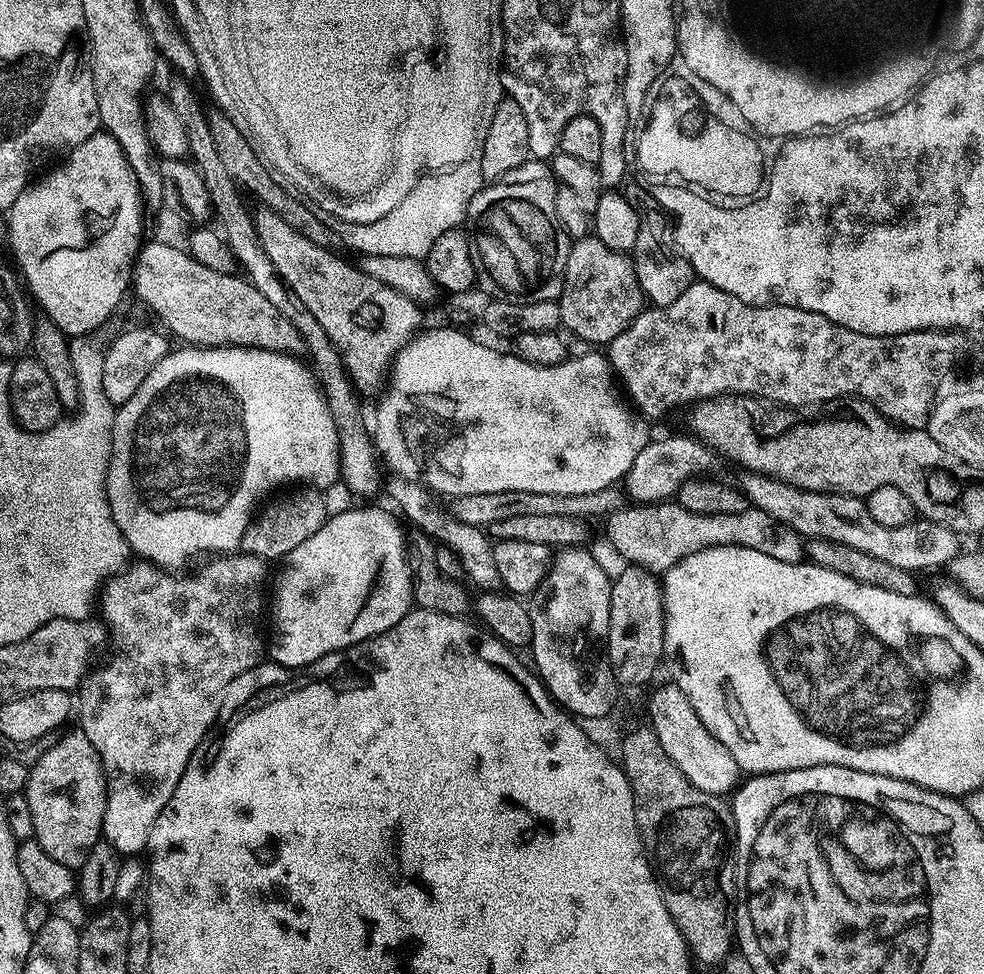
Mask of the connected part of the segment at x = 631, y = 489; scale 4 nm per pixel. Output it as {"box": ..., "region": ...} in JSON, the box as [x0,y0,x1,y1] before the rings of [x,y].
{"box":[622,436,713,504],"region":[[[664,436],[661,440],[649,439],[642,454],[634,458],[634,466],[630,466],[630,470],[622,481],[623,491],[629,501],[637,504],[671,501],[688,480],[705,475],[704,471],[712,464],[713,449],[709,448],[703,440],[689,436]]]}

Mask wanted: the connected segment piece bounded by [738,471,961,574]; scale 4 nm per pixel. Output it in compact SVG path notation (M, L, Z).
M745 471L743 475L738 484L748 497L749 505L766 510L766 514L790 526L802 538L817 536L830 542L842 542L842 546L854 546L854 550L862 550L894 566L902 566L902 570L913 574L928 572L943 564L944 567L951 565L960 550L961 537L938 522L917 518L906 522L906 526L878 526L874 514L870 514L867 503L861 497L806 490L785 480L764 476L761 472Z

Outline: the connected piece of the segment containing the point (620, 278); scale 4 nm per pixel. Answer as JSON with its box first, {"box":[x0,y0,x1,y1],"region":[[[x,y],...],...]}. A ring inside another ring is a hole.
{"box":[558,234,642,346],"region":[[[595,234],[573,239],[566,258],[564,285],[558,303],[565,333],[573,332],[588,346],[611,344],[642,311],[640,287],[631,259],[625,253],[610,250]]]}

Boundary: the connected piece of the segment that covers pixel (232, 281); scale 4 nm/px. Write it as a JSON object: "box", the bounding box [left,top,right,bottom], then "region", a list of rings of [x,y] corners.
{"box":[130,240,305,356],"region":[[[155,240],[143,243],[133,260],[130,284],[133,293],[136,292],[139,300],[160,320],[160,326],[187,345],[204,348],[254,348],[291,356],[305,351],[302,334],[248,279],[235,273],[226,274],[207,268],[194,259],[189,251],[177,245],[168,246]]]}

